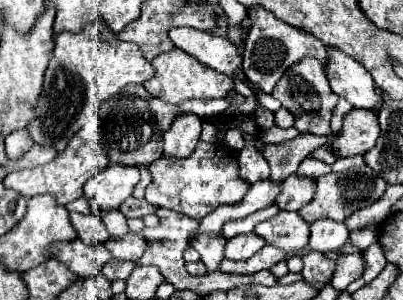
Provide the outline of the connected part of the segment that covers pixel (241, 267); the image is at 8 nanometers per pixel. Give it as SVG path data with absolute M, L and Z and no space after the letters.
M264 246L258 254L254 254L248 260L230 260L224 258L220 270L222 272L230 272L230 274L254 274L260 270L266 270L274 264L278 264L280 260L286 260L286 254L282 254L282 250L276 250L276 246Z

